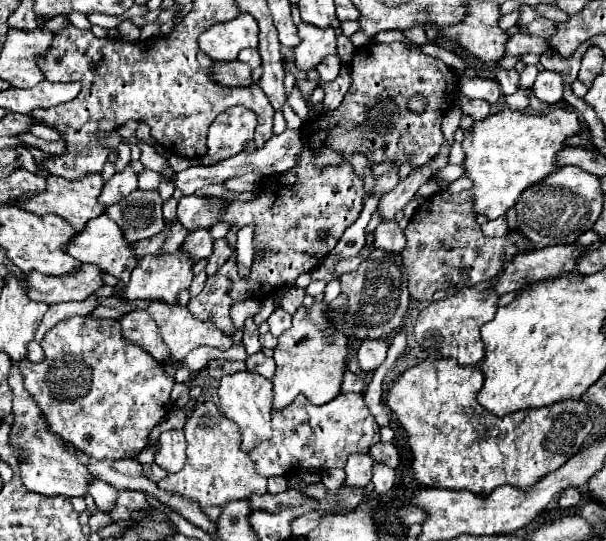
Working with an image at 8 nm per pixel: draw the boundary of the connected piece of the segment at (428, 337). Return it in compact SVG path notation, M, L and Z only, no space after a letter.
M479 283L459 291L441 301L433 301L425 307L415 321L415 337L419 345L427 351L435 351L439 357L457 359L459 365L477 365L483 359L483 341L479 329L483 323L491 321L497 311L499 297L489 291L489 283Z

